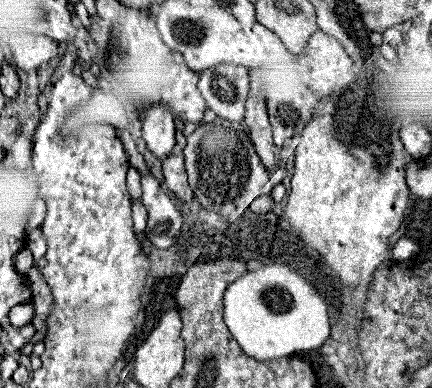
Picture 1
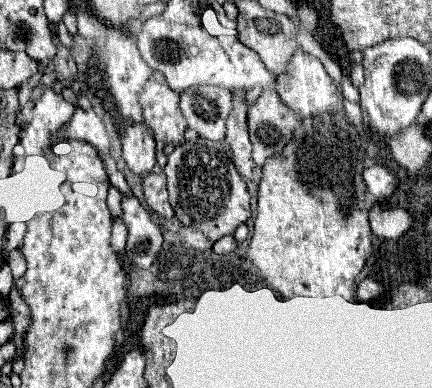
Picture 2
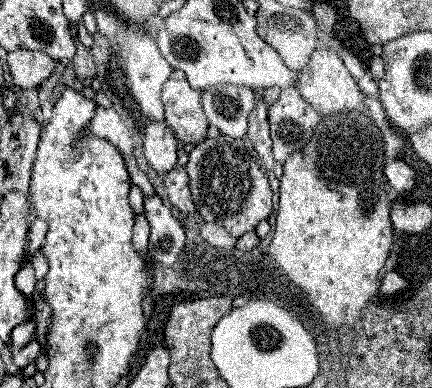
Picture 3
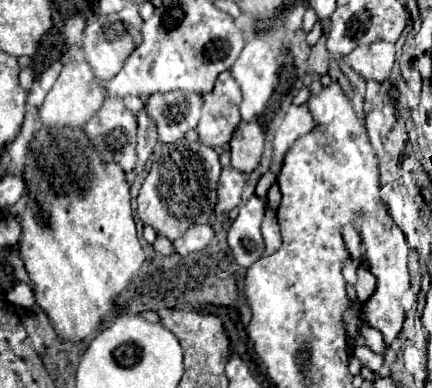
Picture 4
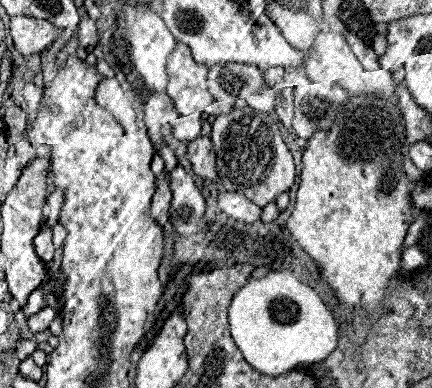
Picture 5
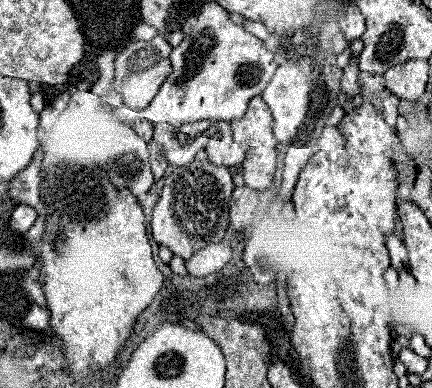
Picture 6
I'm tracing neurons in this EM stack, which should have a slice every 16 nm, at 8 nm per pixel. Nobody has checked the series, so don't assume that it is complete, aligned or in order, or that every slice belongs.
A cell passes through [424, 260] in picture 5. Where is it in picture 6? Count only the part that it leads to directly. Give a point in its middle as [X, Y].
[37, 319]

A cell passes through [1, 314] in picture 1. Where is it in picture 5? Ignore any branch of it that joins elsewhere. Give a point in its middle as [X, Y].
[22, 214]

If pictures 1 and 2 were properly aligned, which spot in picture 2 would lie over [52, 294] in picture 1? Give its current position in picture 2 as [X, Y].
[32, 312]

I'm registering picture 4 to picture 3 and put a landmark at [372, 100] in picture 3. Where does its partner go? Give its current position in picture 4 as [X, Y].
[32, 112]

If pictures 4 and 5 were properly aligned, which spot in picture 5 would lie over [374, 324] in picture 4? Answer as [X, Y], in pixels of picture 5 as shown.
[36, 285]

